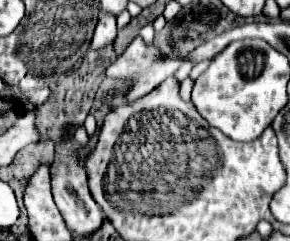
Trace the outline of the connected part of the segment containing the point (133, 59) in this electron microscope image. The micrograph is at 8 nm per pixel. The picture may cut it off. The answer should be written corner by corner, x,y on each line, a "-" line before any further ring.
136,36
122,56
118,56
106,70
112,78
130,78
134,80
128,102
142,98
144,94
152,92
162,80
174,76
176,68
180,66
178,60
162,60
158,50
152,44
146,44
142,36

